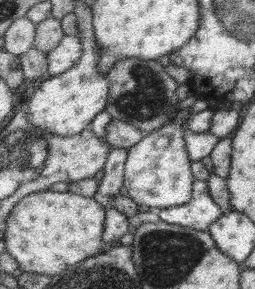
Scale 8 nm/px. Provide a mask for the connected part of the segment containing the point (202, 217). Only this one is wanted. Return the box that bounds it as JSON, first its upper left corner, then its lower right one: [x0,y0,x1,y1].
[155,179,223,232]

